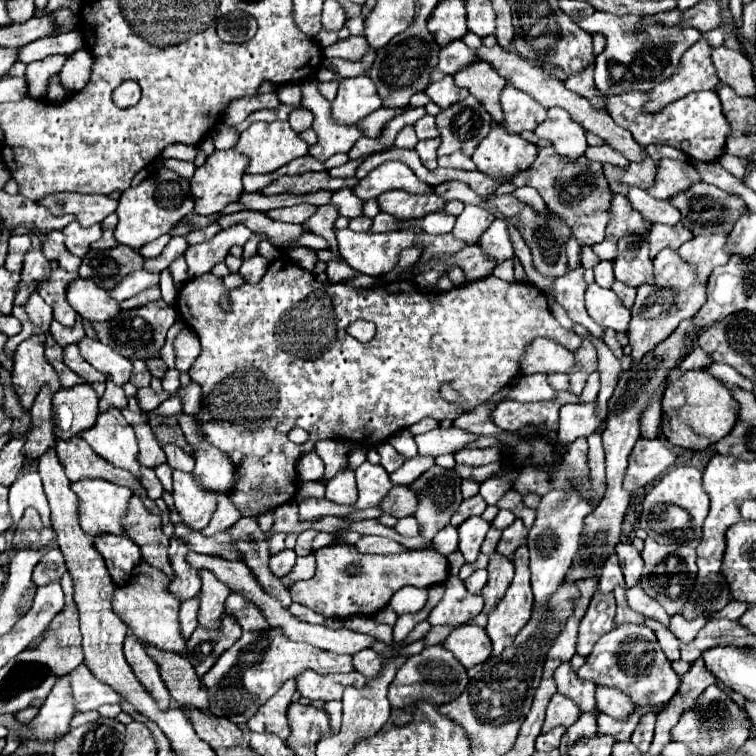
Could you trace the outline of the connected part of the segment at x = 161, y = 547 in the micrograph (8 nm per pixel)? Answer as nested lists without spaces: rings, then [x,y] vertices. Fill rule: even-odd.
[[[132,496],[128,504],[128,514],[122,520],[128,532],[128,538],[140,546],[142,558],[150,566],[162,570],[168,578],[174,578],[176,574],[168,558],[170,538],[162,532],[162,528],[156,528],[156,522],[160,522],[160,516],[144,508],[144,502],[138,496]]]

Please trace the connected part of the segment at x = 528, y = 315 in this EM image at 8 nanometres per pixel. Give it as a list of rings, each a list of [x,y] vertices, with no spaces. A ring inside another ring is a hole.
[[[276,258],[270,264],[268,272],[264,274],[264,278],[258,284],[248,284],[246,282],[246,284],[242,284],[242,286],[230,290],[230,292],[226,290],[222,280],[218,276],[214,276],[214,274],[206,274],[206,276],[188,280],[182,286],[180,294],[178,294],[178,314],[196,332],[196,336],[200,338],[200,344],[202,344],[202,352],[194,360],[194,364],[192,364],[192,368],[188,372],[192,382],[202,386],[202,410],[198,414],[198,422],[202,426],[202,434],[212,444],[216,444],[216,448],[224,450],[230,456],[230,460],[236,464],[236,484],[234,484],[234,490],[230,492],[230,498],[240,508],[242,516],[260,516],[264,512],[270,512],[270,510],[274,510],[274,508],[294,500],[294,494],[298,490],[296,470],[294,470],[296,460],[304,452],[314,450],[314,442],[316,440],[320,440],[320,438],[348,438],[348,440],[364,444],[366,448],[372,448],[372,446],[378,446],[380,442],[388,440],[394,432],[404,430],[404,428],[412,426],[414,422],[418,422],[422,418],[434,418],[434,420],[438,420],[438,418],[458,418],[460,408],[448,404],[438,394],[438,388],[442,386],[442,382],[450,382],[462,394],[462,398],[468,400],[468,404],[486,402],[496,392],[506,388],[518,376],[520,360],[524,358],[526,348],[536,338],[554,340],[554,342],[562,344],[566,350],[576,350],[582,344],[582,338],[578,334],[562,328],[556,322],[556,318],[552,316],[550,308],[546,306],[544,292],[540,292],[536,286],[530,286],[530,284],[504,282],[504,280],[500,280],[496,276],[486,276],[482,280],[476,280],[476,282],[470,282],[470,284],[462,284],[462,286],[456,286],[456,288],[452,288],[448,292],[440,292],[440,294],[422,292],[408,278],[402,278],[402,280],[396,280],[396,282],[390,282],[390,284],[384,284],[384,286],[376,286],[376,288],[352,288],[352,286],[344,286],[344,284],[330,284],[330,282],[320,284],[314,278],[312,272],[296,266],[288,258]],[[224,296],[230,298],[230,310],[228,312],[220,306],[220,300]],[[356,320],[368,320],[368,322],[376,324],[376,336],[370,342],[362,344],[362,342],[358,342],[356,338],[352,338],[346,332],[348,326],[352,322],[356,322]],[[296,426],[304,428],[310,434],[304,444],[294,444],[294,442],[288,440],[288,432],[292,428],[296,428]]]

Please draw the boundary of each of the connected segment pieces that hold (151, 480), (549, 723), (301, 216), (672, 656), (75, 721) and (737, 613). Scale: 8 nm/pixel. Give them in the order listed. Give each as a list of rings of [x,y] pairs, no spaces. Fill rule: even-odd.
[[[142,468],[142,486],[146,488],[146,492],[148,492],[148,496],[152,498],[152,500],[158,500],[160,496],[162,496],[162,492],[164,492],[164,488],[162,488],[162,484],[160,484],[160,480],[158,480],[158,476],[154,474],[154,470],[152,468]]]
[[[554,694],[548,708],[546,708],[546,720],[544,720],[544,728],[542,732],[552,730],[554,726],[572,726],[580,716],[580,708],[576,708],[576,704],[572,704],[572,700],[568,700],[568,696],[560,696]]]
[[[296,204],[296,206],[288,206],[288,208],[268,210],[266,216],[272,218],[272,220],[280,220],[280,222],[302,224],[302,222],[308,220],[314,212],[316,212],[316,206],[312,206],[312,204]]]
[[[646,620],[644,624],[654,630],[656,638],[658,638],[658,642],[660,642],[664,654],[666,654],[666,658],[668,658],[670,662],[680,660],[680,642],[678,642],[678,638],[676,638],[666,626],[662,626],[662,624],[656,622],[656,620]]]
[[[76,712],[74,718],[72,718],[72,722],[70,722],[70,726],[72,726],[72,728],[74,728],[74,726],[82,726],[82,724],[92,722],[92,720],[98,720],[98,718],[100,718],[98,712]]]
[[[732,600],[726,608],[722,608],[720,612],[716,612],[714,616],[716,618],[728,618],[728,620],[738,620],[744,612],[746,612],[748,604],[746,602],[740,602],[740,600]]]

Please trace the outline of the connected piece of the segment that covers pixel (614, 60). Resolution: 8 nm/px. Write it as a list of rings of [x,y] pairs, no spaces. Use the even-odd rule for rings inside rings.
[[[594,12],[592,16],[576,20],[584,32],[598,32],[606,38],[606,48],[596,56],[596,88],[602,94],[620,94],[626,90],[652,90],[656,84],[672,76],[680,64],[680,56],[703,37],[712,48],[723,45],[728,28],[736,28],[736,18],[732,16],[728,24],[706,33],[696,28],[664,26],[660,22],[650,22],[646,16],[616,16],[610,12]]]

